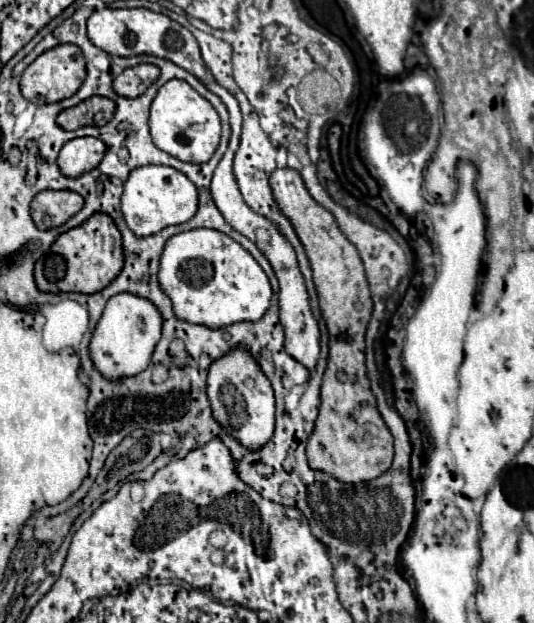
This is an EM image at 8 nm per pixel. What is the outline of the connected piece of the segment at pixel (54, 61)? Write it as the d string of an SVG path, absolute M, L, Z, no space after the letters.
M64 43L64 45L56 45L48 51L44 51L34 63L30 63L26 67L26 71L22 73L22 79L20 79L20 91L28 101L32 101L36 105L56 103L56 101L72 97L80 89L84 79L86 79L86 61L84 61L82 51L76 45Z

